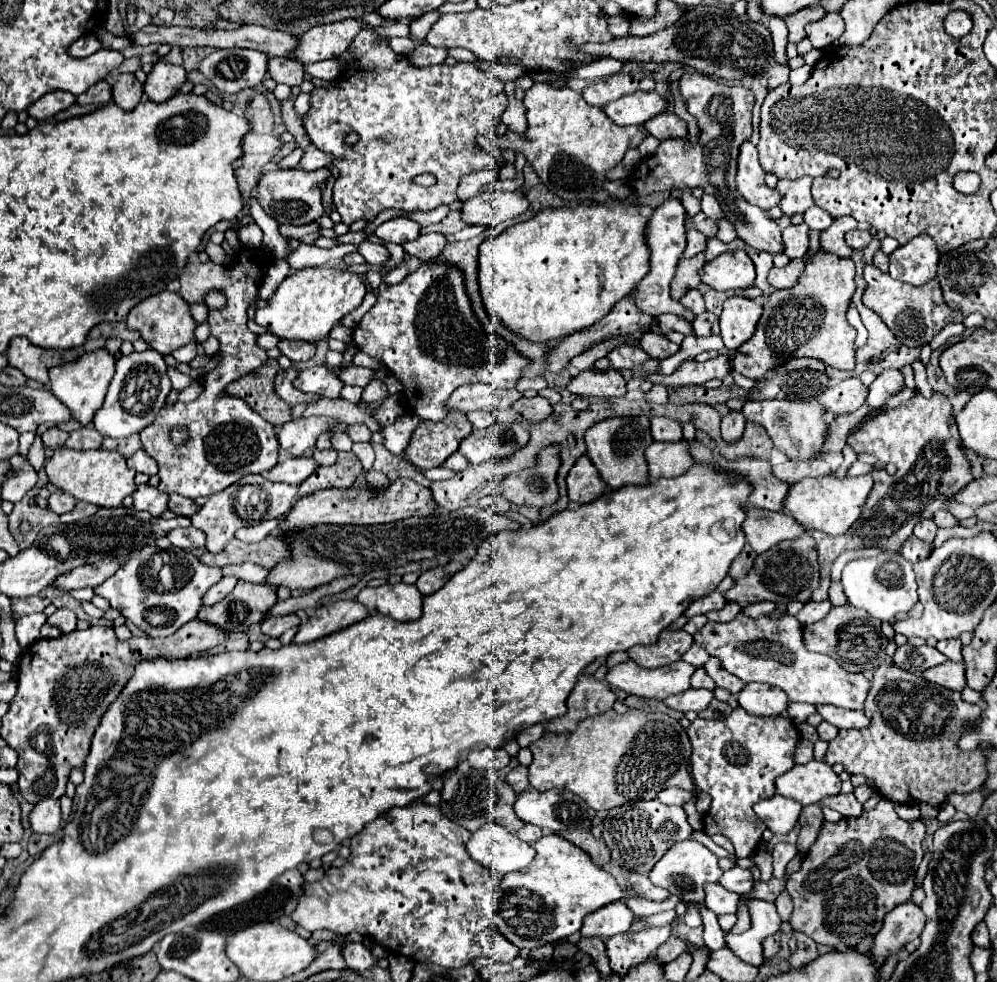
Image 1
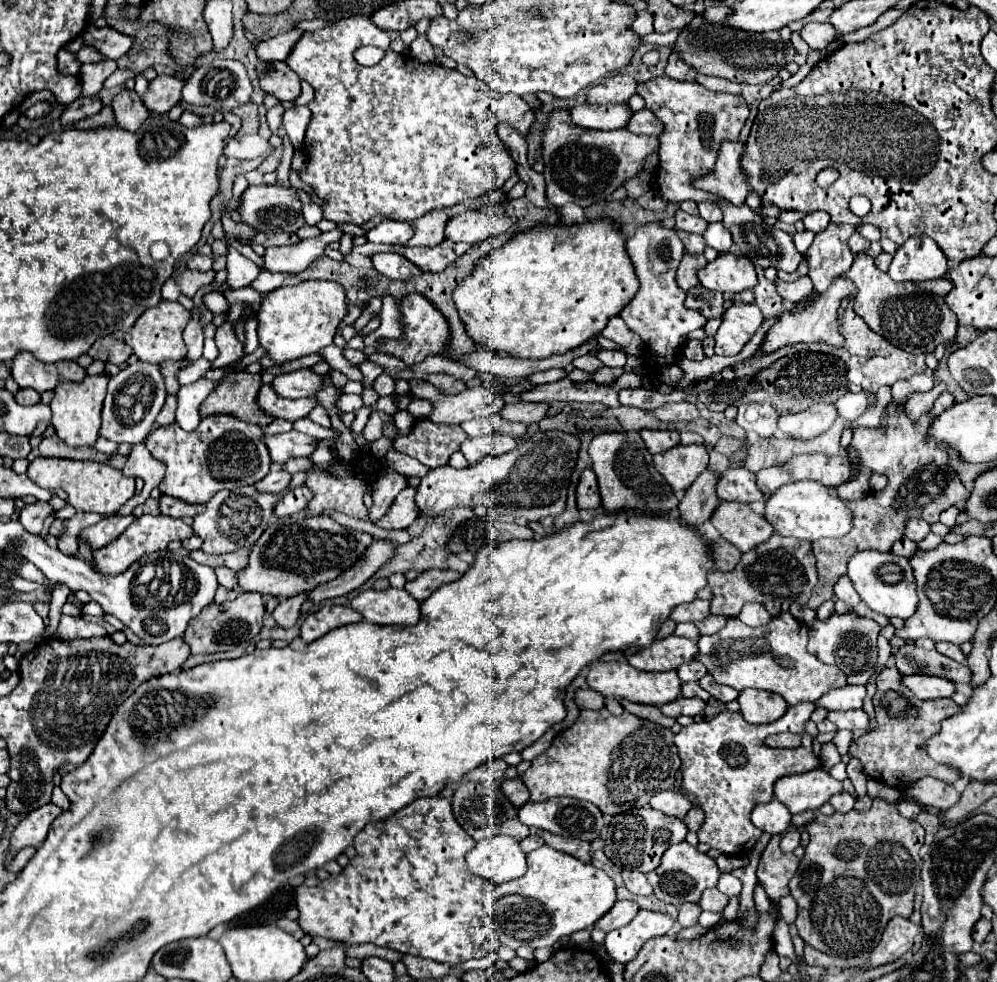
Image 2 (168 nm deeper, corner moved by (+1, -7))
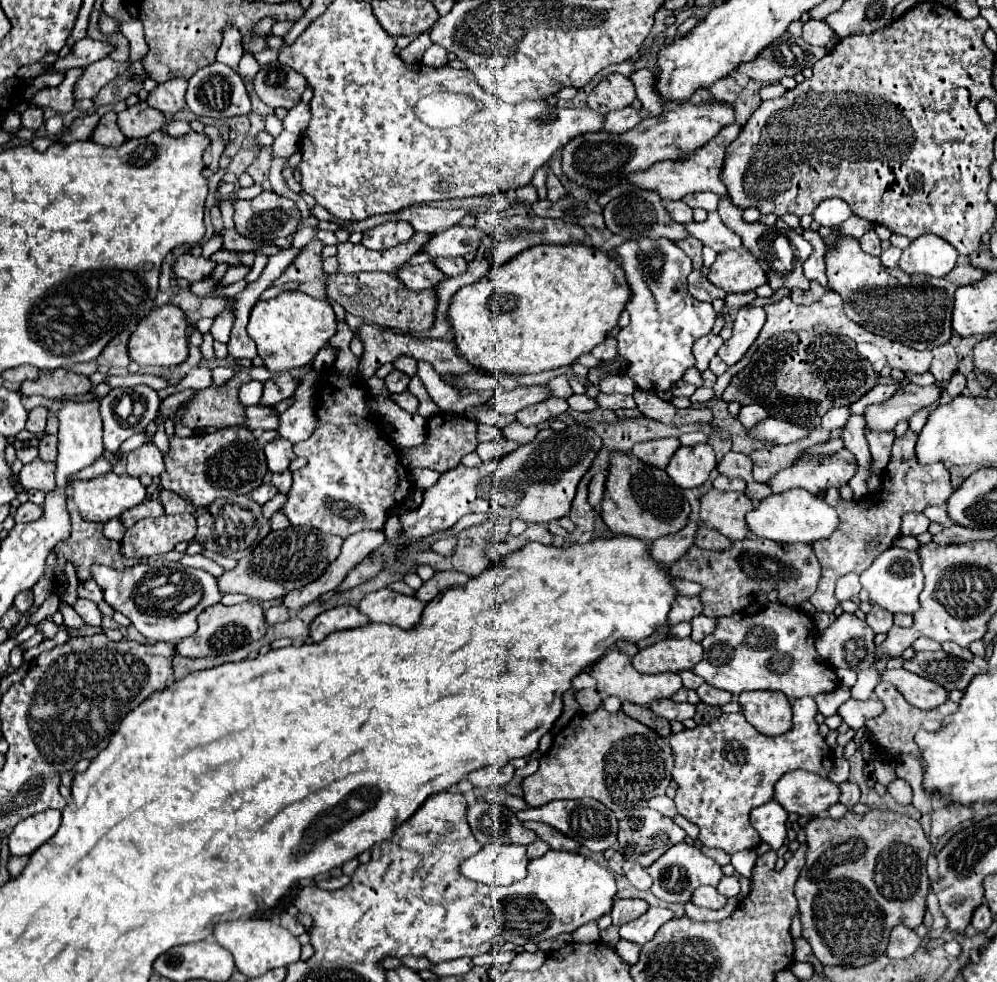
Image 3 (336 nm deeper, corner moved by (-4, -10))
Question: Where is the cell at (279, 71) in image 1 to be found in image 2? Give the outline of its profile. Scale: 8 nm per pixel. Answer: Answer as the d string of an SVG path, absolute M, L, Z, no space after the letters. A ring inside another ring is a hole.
M260 61L258 79L264 93L276 95L280 101L296 101L300 95L300 77L282 61Z

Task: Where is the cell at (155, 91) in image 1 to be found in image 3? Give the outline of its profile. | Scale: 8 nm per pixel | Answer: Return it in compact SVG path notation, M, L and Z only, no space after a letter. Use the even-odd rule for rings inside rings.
M183 78L157 84L157 88L149 94L147 104L151 108L161 110L163 114L175 114L185 108L185 90L187 90L187 80Z

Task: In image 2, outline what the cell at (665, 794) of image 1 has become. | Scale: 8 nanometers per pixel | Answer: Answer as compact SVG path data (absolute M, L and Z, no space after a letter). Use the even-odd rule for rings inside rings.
M672 789L672 791L662 791L662 793L654 795L650 799L650 807L658 809L658 811L662 811L666 815L674 815L674 817L684 819L684 815L690 811L692 803L682 793Z

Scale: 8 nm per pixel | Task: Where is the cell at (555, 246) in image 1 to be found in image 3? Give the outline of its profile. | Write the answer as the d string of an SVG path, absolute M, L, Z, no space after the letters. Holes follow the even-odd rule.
M539 244L523 250L507 264L491 268L483 280L457 290L451 298L447 318L455 332L453 342L469 364L495 376L531 374L569 366L581 354L591 352L617 326L629 296L631 292L621 266L601 250L587 244Z

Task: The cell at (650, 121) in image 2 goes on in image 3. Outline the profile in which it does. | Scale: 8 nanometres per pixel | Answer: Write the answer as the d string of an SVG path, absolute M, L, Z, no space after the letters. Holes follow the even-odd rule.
M631 106L619 110L619 112L609 112L605 116L605 122L603 122L603 130L605 132L615 132L615 134L621 134L621 132L627 132L631 130L633 126L637 126L641 122L641 116L637 110L633 110Z

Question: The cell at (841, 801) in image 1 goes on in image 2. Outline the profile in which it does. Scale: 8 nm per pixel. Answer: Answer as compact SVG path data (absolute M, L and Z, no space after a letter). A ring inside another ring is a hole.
M838 793L838 795L834 795L834 797L830 799L830 805L832 805L838 813L848 813L848 811L852 811L854 803L856 803L856 799L854 799L850 793Z

